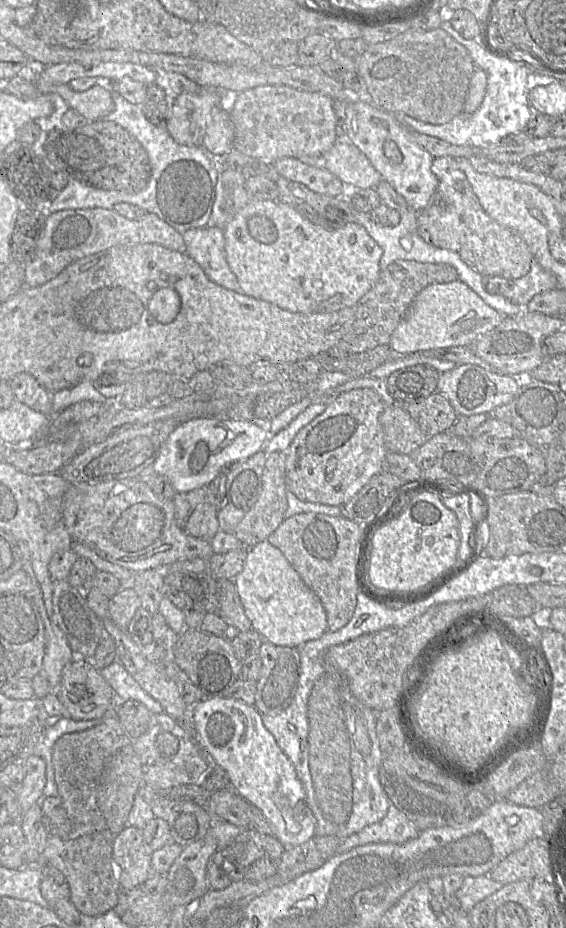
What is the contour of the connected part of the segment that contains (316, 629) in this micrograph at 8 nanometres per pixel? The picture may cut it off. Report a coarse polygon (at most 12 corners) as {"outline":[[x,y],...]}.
{"outline":[[268,540],[234,578],[252,629],[300,647],[327,630],[319,597]]}

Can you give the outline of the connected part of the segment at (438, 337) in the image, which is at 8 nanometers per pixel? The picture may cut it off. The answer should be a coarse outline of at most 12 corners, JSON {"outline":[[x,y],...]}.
{"outline":[[464,282],[431,284],[388,346],[469,347],[505,315]]}

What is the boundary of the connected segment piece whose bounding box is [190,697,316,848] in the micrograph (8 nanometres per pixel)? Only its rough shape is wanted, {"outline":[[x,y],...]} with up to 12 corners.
{"outline":[[204,698],[190,721],[286,848],[315,835],[292,762],[255,705]]}

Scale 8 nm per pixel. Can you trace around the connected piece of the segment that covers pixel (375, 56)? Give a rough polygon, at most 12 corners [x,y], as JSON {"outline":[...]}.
{"outline":[[441,27],[369,44],[366,97],[433,125],[463,112],[475,69]]}

